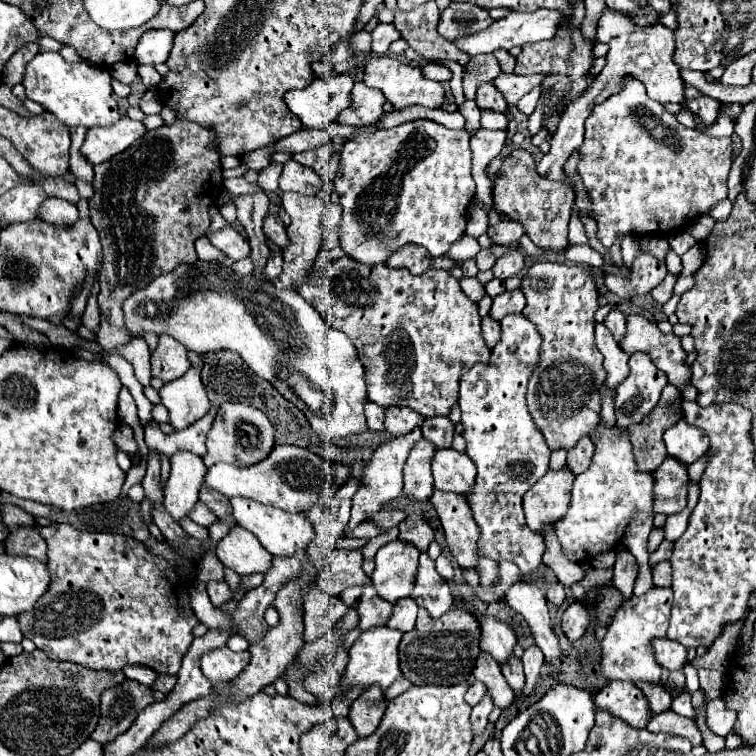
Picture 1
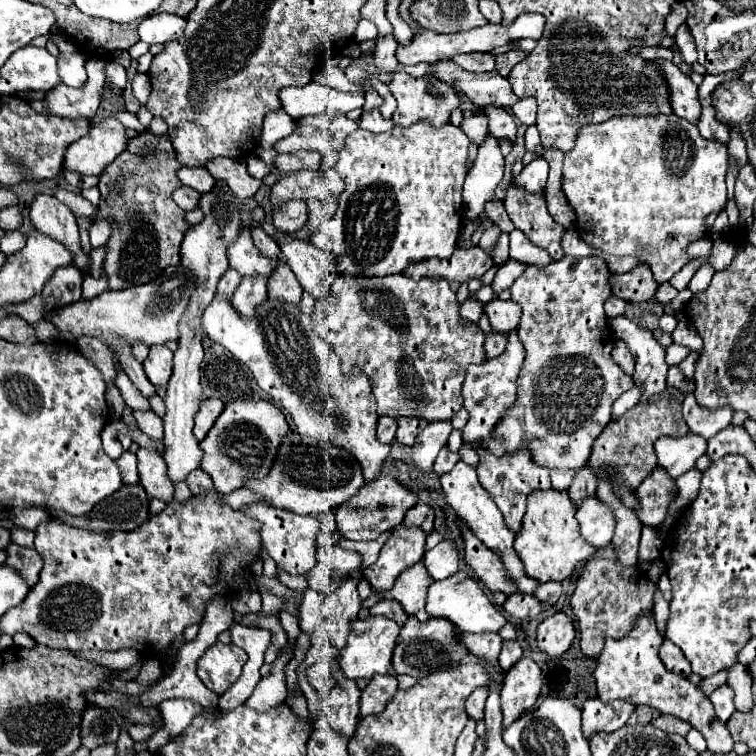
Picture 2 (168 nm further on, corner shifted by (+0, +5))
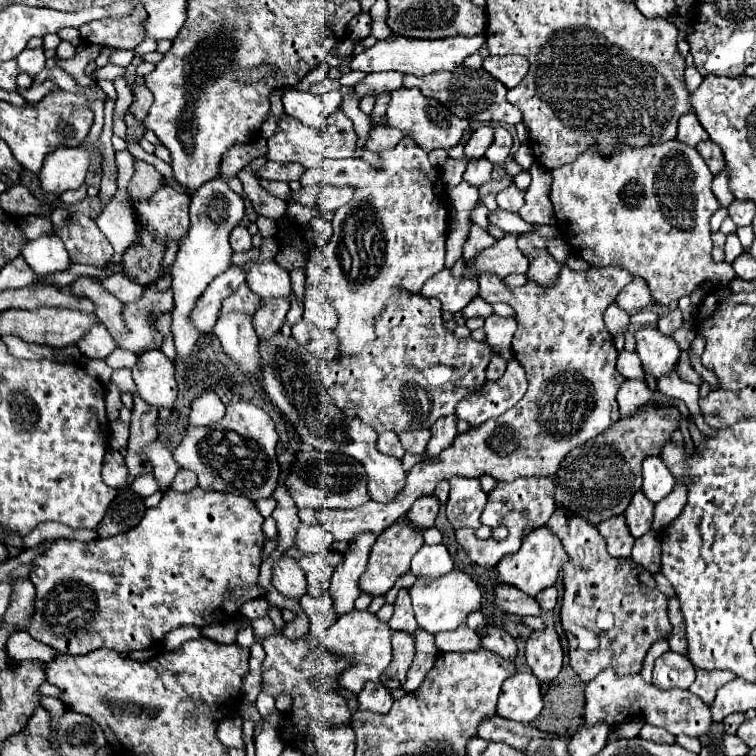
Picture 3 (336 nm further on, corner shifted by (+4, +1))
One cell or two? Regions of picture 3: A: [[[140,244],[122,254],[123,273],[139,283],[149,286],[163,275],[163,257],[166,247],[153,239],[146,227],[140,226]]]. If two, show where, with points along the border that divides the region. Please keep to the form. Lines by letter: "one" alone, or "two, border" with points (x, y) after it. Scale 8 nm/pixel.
A: one

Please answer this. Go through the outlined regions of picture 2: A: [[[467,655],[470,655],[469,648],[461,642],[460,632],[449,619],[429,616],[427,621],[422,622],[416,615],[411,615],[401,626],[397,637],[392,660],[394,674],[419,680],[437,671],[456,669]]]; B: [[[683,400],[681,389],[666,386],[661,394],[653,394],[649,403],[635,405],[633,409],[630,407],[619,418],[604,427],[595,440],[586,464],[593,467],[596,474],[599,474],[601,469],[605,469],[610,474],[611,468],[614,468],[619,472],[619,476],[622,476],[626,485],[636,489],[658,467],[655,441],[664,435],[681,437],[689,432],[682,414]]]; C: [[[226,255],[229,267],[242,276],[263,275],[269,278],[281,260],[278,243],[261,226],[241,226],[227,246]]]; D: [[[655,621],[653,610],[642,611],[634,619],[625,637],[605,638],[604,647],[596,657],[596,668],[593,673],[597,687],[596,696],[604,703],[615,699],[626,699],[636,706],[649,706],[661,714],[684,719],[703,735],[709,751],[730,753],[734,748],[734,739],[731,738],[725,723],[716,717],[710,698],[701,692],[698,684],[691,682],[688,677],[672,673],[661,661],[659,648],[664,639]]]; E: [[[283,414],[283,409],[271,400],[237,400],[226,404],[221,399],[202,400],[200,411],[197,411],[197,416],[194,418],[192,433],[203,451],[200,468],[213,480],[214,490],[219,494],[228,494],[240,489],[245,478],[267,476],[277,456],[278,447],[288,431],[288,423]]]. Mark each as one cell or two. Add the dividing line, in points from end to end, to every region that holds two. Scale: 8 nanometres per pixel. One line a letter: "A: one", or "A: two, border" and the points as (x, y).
A: one
B: one
C: two, border (250, 228), (250, 235), (256, 247), (270, 258), (279, 260)
D: one
E: two, border (225, 404), (206, 432), (206, 435), (199, 442)

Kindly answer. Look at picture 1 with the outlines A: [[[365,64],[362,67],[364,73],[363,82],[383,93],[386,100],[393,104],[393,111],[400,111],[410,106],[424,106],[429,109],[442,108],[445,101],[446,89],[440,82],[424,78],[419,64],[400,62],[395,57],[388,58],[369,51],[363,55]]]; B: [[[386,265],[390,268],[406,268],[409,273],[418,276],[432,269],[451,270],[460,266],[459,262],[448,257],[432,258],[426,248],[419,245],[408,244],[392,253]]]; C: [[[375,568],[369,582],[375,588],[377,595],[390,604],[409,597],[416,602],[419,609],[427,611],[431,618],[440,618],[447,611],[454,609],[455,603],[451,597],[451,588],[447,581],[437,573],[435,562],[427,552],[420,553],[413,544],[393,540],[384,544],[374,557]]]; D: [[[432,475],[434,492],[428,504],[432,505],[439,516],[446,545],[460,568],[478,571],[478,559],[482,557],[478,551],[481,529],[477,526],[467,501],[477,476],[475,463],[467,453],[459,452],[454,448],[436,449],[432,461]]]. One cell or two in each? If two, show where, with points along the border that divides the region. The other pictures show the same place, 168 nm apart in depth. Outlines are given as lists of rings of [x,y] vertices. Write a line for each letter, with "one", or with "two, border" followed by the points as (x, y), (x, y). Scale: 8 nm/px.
A: one
B: one
C: two, border (420, 553), (417, 560), (413, 587), (408, 596)
D: two, border (434, 489), (450, 491), (461, 495), (466, 500)

